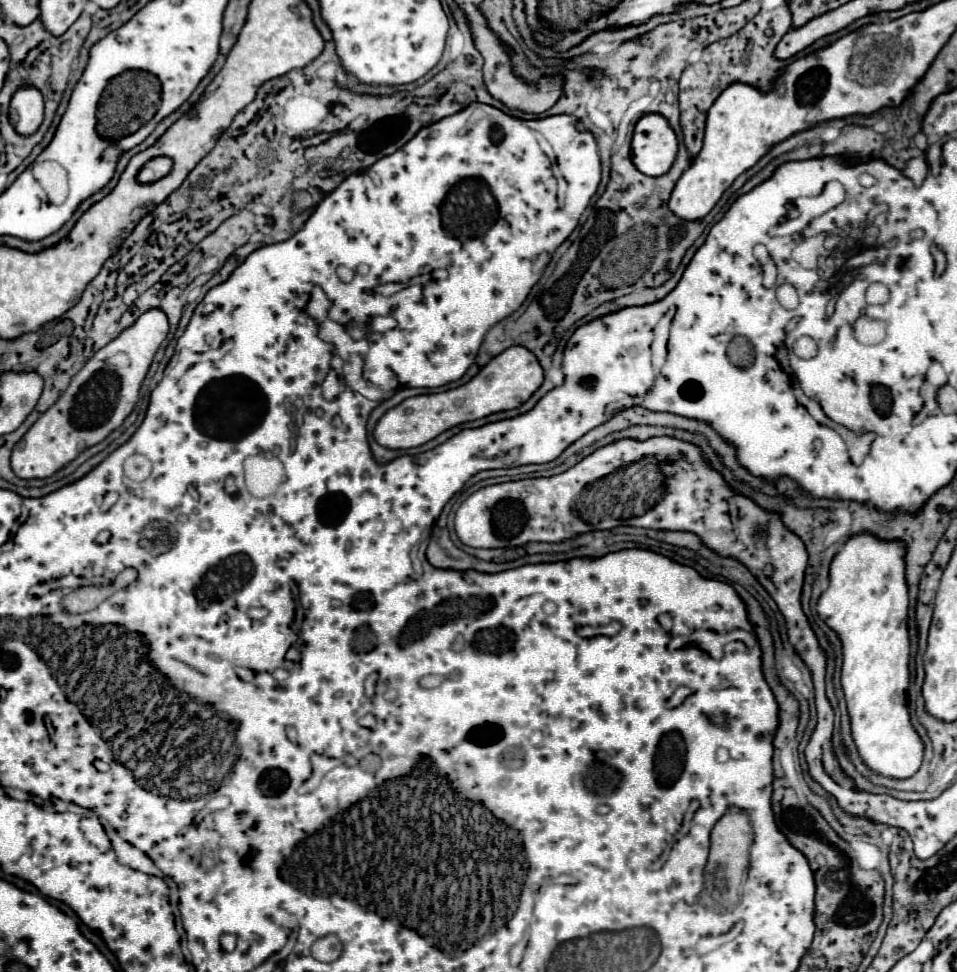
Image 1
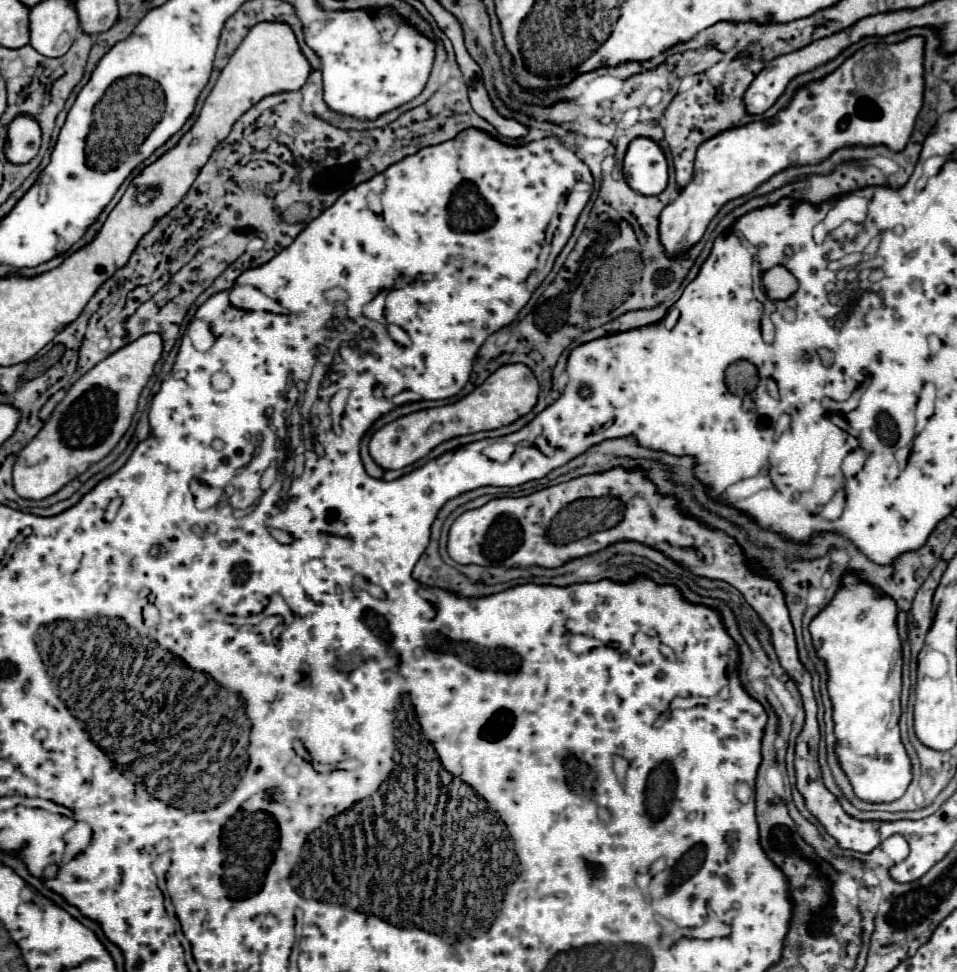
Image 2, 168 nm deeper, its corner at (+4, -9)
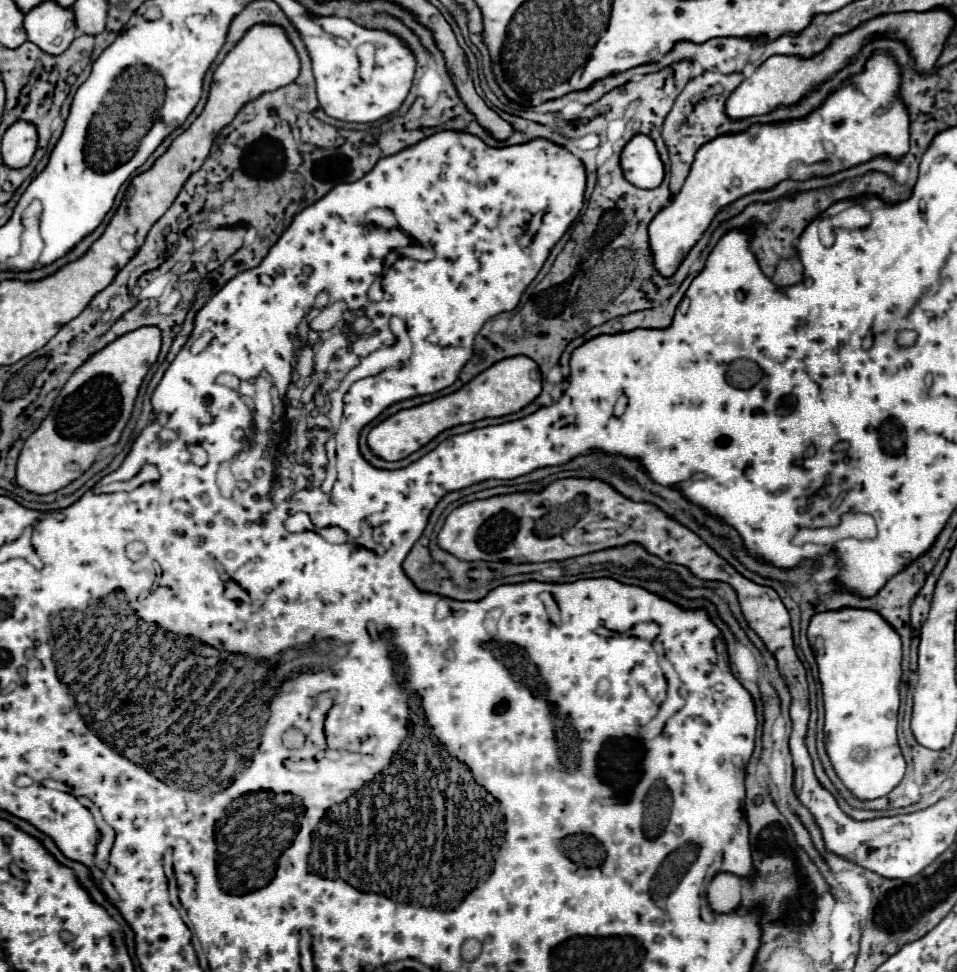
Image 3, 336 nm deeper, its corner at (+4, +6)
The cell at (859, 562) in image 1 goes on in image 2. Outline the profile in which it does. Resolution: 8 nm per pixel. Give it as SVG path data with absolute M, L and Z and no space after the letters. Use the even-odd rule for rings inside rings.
M845 575L845 587L841 587L841 591L837 591L837 595L833 597L833 603L829 603L829 607L821 609L819 615L811 621L809 631L815 643L815 651L817 655L827 663L827 671L829 671L829 697L833 703L833 721L835 721L835 737L837 737L837 757L839 763L843 767L843 771L847 773L855 795L863 801L871 801L871 803L889 803L899 799L905 789L909 787L913 773L911 773L911 759L901 743L899 719L901 716L901 690L902 690L902 643L897 635L897 603L893 603L893 599L881 599L881 595L877 595L877 591L873 591L873 587L865 587L865 583L853 583L853 579L857 579L857 575Z

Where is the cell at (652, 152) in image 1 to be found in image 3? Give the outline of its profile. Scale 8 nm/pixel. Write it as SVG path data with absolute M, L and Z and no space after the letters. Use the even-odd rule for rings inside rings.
M633 136L621 152L621 170L637 188L657 188L663 182L663 162L649 136Z

